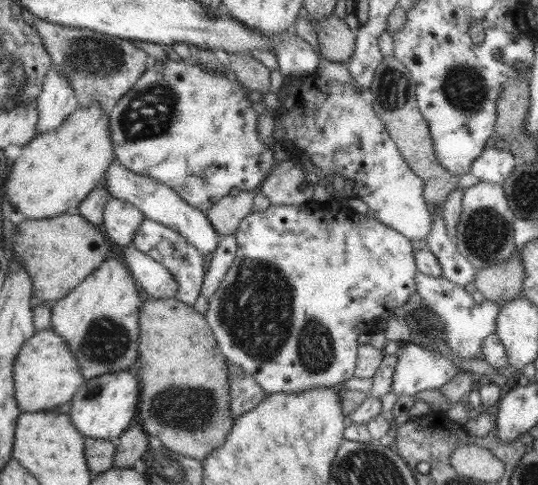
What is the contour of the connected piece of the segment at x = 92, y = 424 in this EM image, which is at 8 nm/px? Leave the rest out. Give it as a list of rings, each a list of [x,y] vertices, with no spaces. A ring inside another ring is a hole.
[[[129,370],[104,373],[83,382],[78,392],[71,398],[71,410],[68,416],[77,431],[84,437],[117,442],[125,430],[131,427],[133,421],[136,420],[139,394],[139,380]]]

